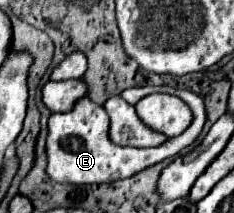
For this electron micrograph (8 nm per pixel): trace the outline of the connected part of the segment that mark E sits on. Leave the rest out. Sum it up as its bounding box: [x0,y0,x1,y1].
[47,86,207,184]

